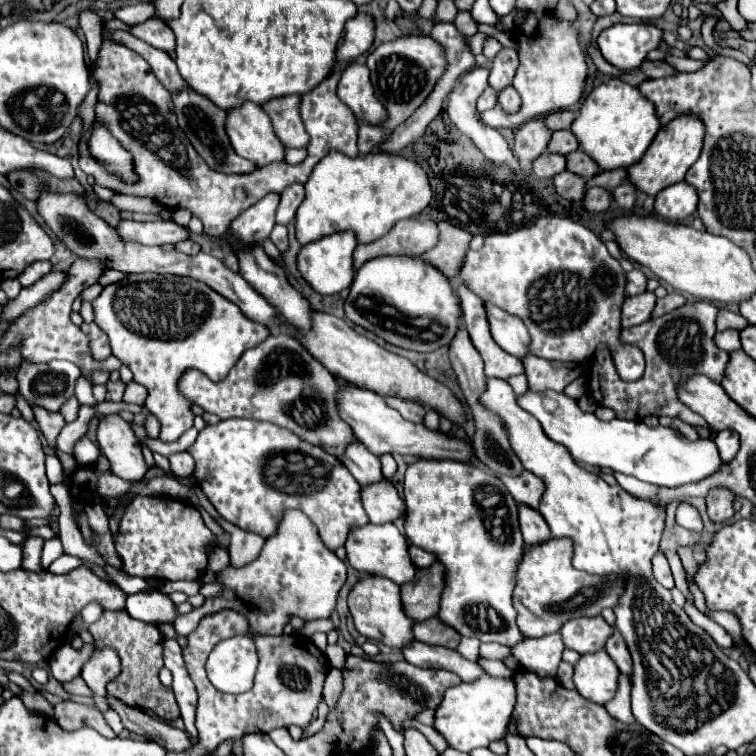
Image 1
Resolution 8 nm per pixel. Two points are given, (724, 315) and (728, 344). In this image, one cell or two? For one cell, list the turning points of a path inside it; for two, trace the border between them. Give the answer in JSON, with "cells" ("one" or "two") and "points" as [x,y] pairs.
{"cells":"two","points":[[717,331],[723,332],[727,329],[736,329],[740,331]]}

